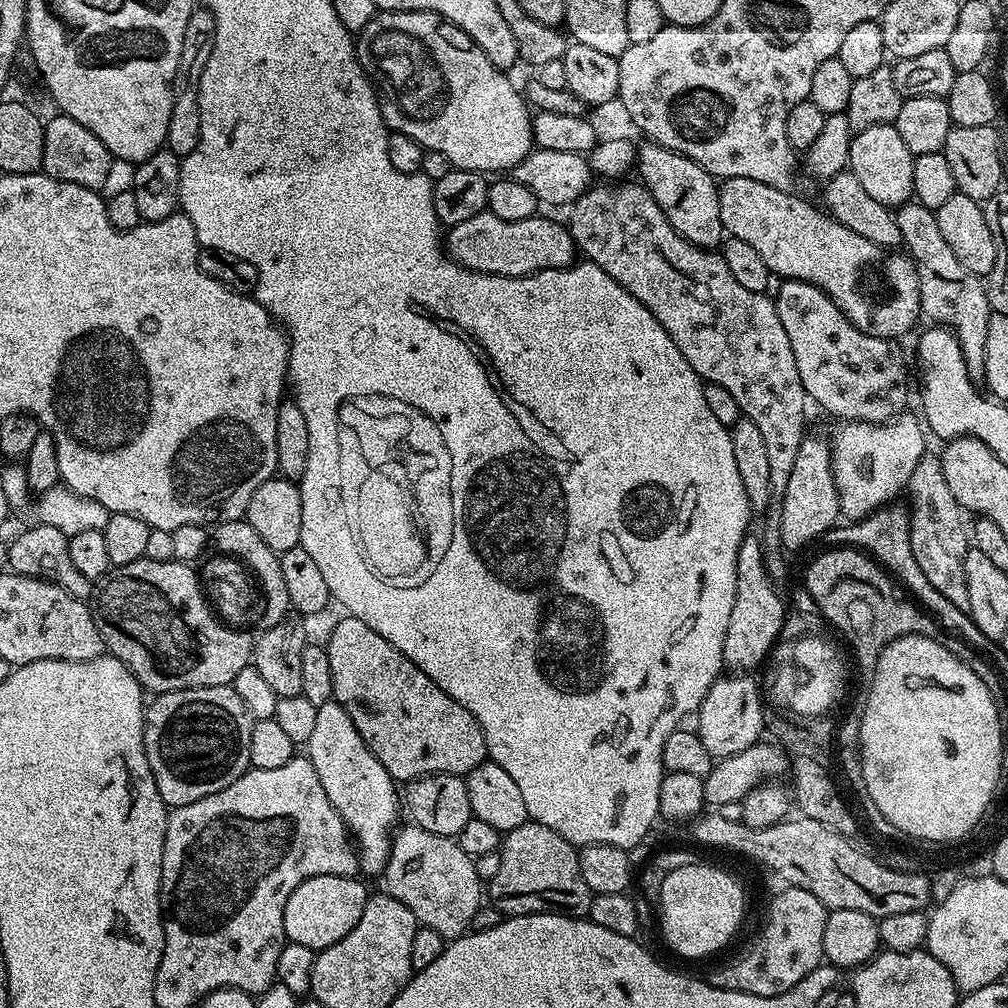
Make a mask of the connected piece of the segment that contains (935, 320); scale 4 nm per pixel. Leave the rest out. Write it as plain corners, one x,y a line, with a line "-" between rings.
909,202
895,209
894,215
898,230
902,230
903,247
918,270
921,313
925,317
929,316
933,325
943,325
956,336
961,344
968,376
972,381
983,381
986,330
993,314
985,281
966,270
966,266
962,266
962,261
954,255
954,249
946,243
946,238
942,238
942,230
938,227
938,218
933,209

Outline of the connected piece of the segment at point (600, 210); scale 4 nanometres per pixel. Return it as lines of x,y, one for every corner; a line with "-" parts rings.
600,182
600,185
597,183
595,186
589,187
587,192
583,192
577,200
572,201
567,209
567,212
569,211
568,220
566,219
566,227
568,233
572,235
572,241
576,243
577,249
583,255
584,252
588,255
585,257
591,263
597,264
602,270
606,270
606,274
610,274
610,278
614,278
614,282
618,282
618,286
622,286
630,294
634,294
634,298
638,298
638,302
642,302
642,306
646,306
646,310
650,310
650,314
654,314
654,318
658,318
662,330
666,330
666,334
670,334
670,338
676,343
678,350
682,350
682,358
686,358
686,362
690,362
690,366
700,375
701,380
709,384
723,386
734,397
734,402
738,402
741,413
747,420
754,422
754,426
758,426
758,430
762,430
767,459
770,461
772,494
776,498
783,497
786,482
790,482
790,473
794,471
794,462
798,458
798,446
802,446
806,435
804,411
810,408
810,401
804,393
802,378
798,378
798,366
794,366
794,350
790,350
790,338
786,338
786,329
783,328
782,321
778,318
775,299
771,295
746,290
746,286
741,286
734,278
734,274
730,274
730,266
726,266
723,255
719,251
699,248
690,242
686,242
686,238
682,238
682,234
678,234
678,230
674,230
674,226
670,226
666,214
662,214
658,202
654,202
654,198
648,193
648,189
644,187
643,183
620,183
624,182

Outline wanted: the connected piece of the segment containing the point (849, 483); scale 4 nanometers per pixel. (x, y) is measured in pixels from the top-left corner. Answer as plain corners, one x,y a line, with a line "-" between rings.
901,414
895,420
886,424
867,424
861,420
844,422
839,425
833,436
830,436
832,446
832,471
836,474
836,489
840,492
840,511
849,521
863,520
877,508
891,504
896,496
907,489
910,482
910,474
914,474
914,466
918,466
918,460
926,454
924,448
925,425
921,417

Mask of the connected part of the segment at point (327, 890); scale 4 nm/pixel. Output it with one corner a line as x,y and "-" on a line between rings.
315,876
302,882
302,886
298,886
298,890
294,890
286,902
285,937
291,943
310,946
314,950
342,942
342,938
346,938
346,934
358,926
358,918
362,918
362,910
366,910
370,892
364,889
363,882
363,879
356,876

